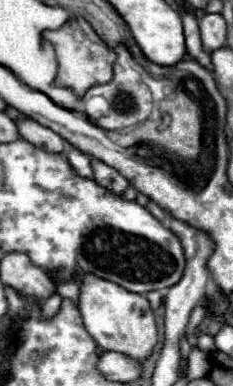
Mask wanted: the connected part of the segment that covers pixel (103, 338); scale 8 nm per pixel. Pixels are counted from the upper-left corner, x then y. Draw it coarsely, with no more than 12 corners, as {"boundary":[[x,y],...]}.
{"boundary":[[88,272],[78,308],[104,350],[140,362],[158,340],[144,294]]}

